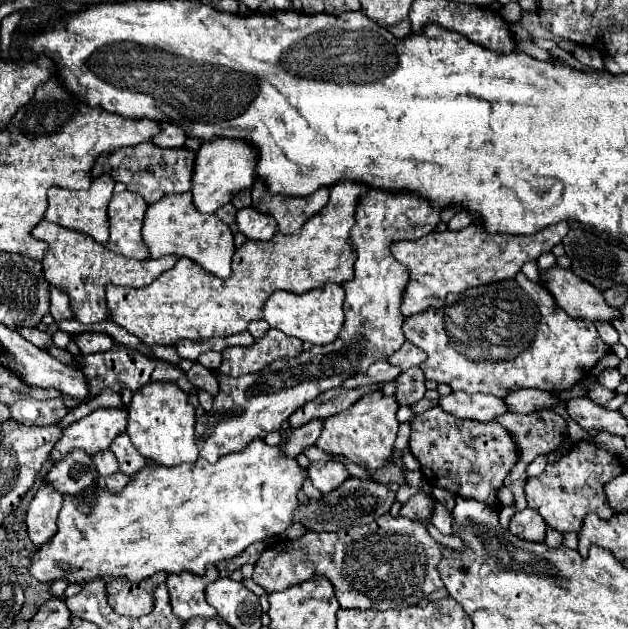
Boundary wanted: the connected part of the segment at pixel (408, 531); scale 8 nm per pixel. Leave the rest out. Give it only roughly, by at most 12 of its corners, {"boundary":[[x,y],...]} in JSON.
{"boundary":[[406,517],[270,545],[268,593],[326,575],[342,609],[442,589],[440,543]]}

